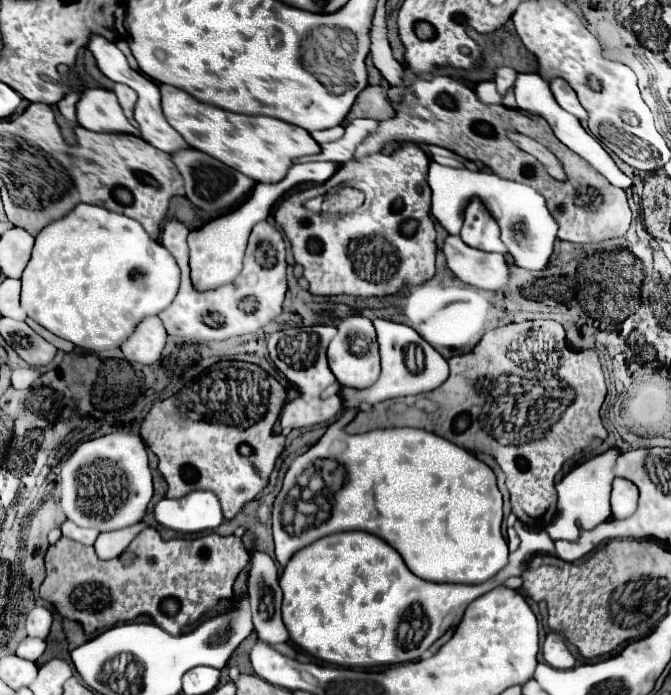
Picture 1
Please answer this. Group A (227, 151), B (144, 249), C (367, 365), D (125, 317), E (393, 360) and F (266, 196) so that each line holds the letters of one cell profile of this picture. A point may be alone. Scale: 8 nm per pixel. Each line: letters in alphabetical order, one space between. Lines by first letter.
A
B D
C
E
F

